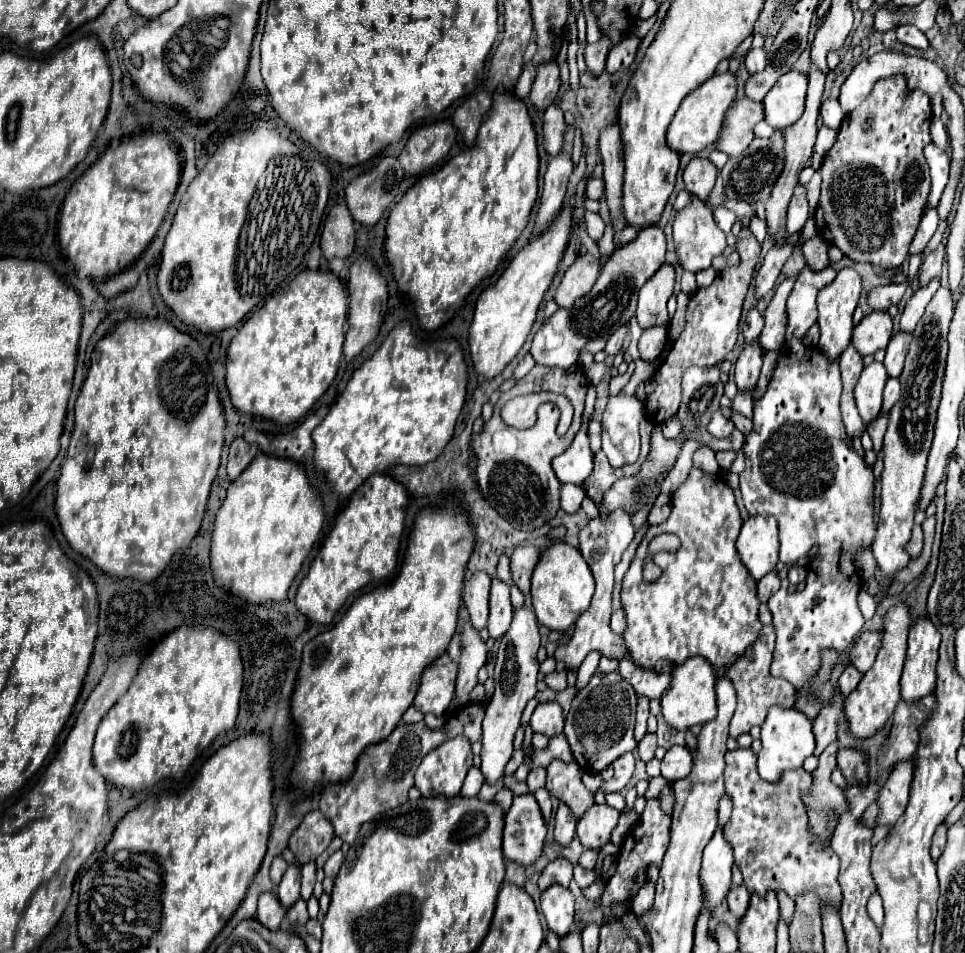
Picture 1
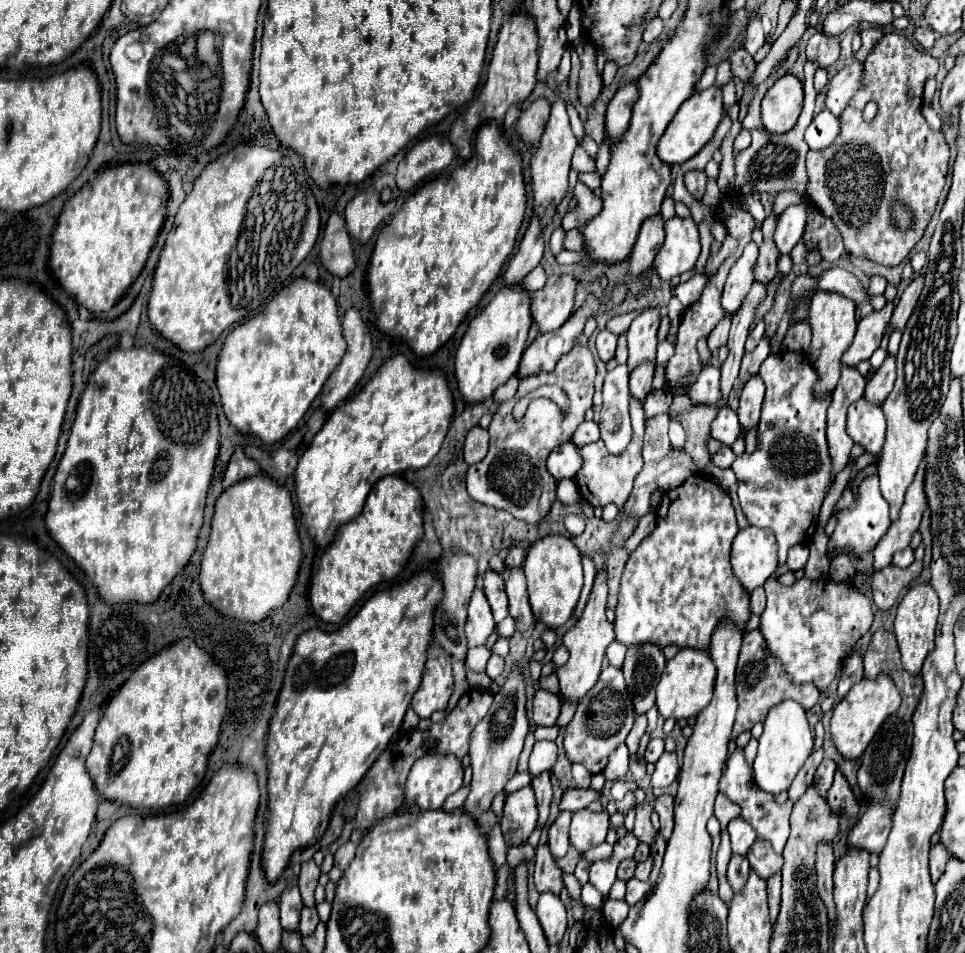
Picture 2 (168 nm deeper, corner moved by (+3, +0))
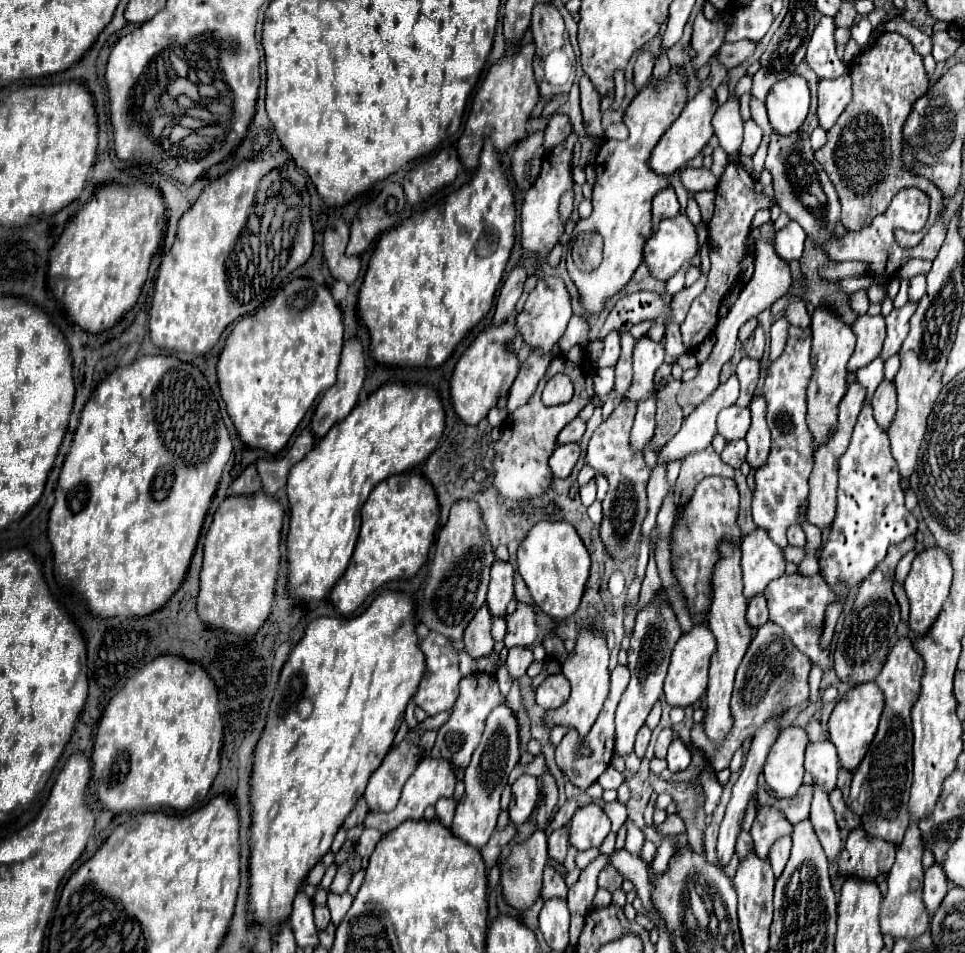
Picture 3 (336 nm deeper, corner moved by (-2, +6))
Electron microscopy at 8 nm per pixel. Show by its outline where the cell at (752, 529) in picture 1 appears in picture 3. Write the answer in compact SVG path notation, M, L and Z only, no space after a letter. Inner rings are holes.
M755 529L741 541L743 549L743 595L747 599L763 593L765 587L783 575L783 551L769 539L765 529Z

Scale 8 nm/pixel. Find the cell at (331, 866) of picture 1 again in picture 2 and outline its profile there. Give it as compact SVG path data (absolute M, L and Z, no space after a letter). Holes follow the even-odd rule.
M354 843L342 845L342 847L334 853L334 865L340 867L340 869L346 869L348 863L350 863L350 859L354 857L354 853L356 853L356 845L354 845Z

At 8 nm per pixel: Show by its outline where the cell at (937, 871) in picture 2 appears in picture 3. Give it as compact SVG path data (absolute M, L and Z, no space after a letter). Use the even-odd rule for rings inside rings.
M935 863L925 871L925 883L923 883L923 903L929 913L929 919L939 909L947 891L949 891L949 881L945 881L943 869Z

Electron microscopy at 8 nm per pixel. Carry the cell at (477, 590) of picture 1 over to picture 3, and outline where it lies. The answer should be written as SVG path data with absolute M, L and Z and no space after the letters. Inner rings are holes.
M487 605L481 607L475 617L471 619L471 623L465 629L463 635L463 643L465 643L465 651L473 657L473 659L481 659L487 657L493 651L493 637L491 637L491 615Z

